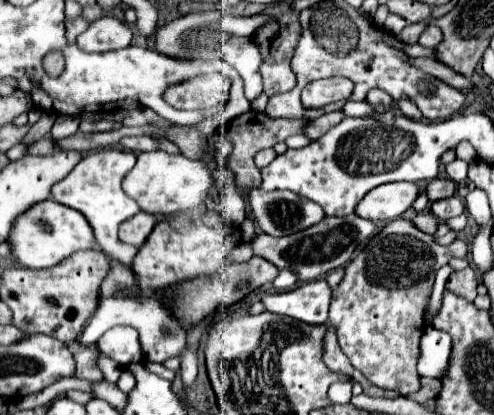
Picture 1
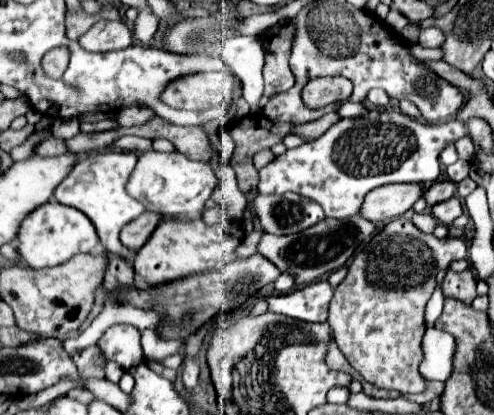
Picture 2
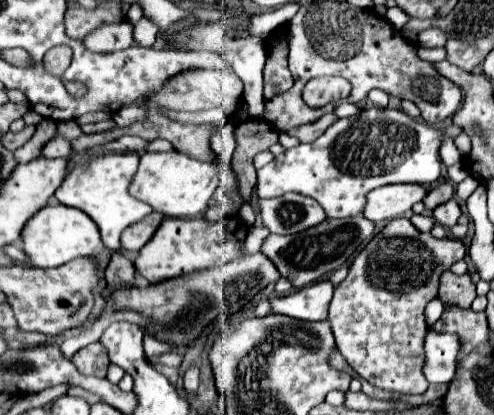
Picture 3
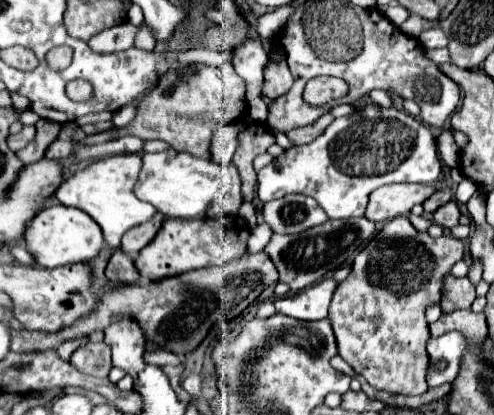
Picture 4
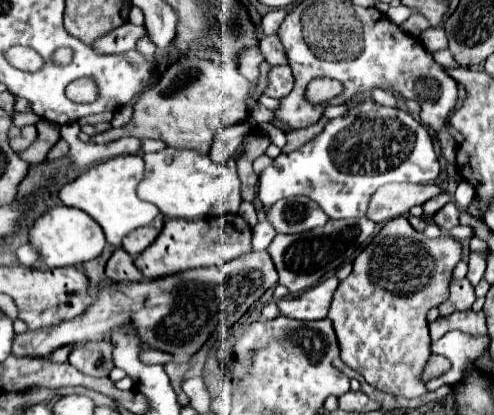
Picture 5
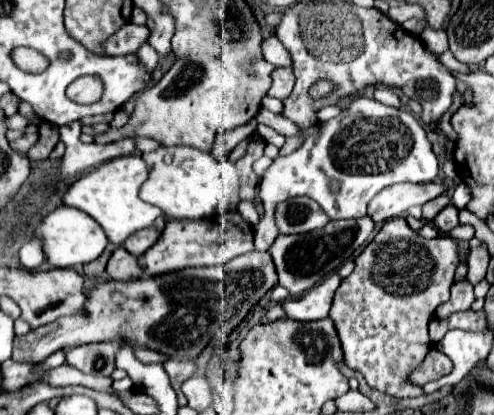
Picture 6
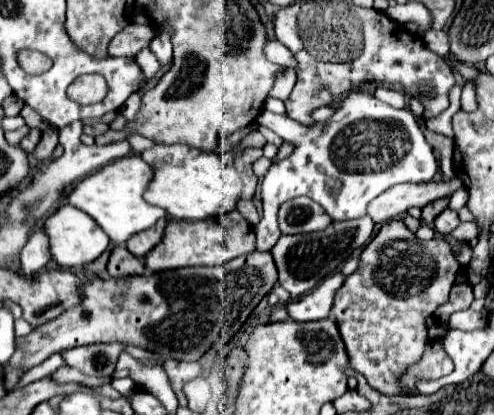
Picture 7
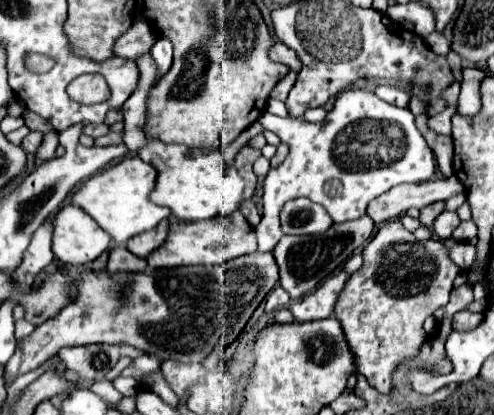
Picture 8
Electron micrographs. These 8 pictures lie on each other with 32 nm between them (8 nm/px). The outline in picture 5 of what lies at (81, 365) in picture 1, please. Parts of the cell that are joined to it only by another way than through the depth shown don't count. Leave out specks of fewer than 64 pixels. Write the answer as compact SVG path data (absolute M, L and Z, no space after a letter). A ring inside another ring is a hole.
M102 340L102 342L86 342L76 346L70 352L68 362L76 366L80 372L90 374L90 376L108 376L110 370L114 368L112 364L112 344Z

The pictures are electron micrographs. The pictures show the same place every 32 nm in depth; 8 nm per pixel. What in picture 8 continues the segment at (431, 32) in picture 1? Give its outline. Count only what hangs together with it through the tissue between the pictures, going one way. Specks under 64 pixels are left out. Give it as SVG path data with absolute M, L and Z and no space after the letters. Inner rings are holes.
M432 32L424 40L426 40L428 48L432 48L432 52L436 52L436 54L446 56L450 52L450 42L446 40L446 36L442 32Z

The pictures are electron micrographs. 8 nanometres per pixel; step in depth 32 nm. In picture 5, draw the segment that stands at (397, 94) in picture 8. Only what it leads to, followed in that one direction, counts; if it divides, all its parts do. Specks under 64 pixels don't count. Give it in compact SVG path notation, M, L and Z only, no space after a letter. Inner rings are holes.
M382 88L372 90L372 100L378 104L384 104L384 106L396 106L396 98L390 90L382 90Z

